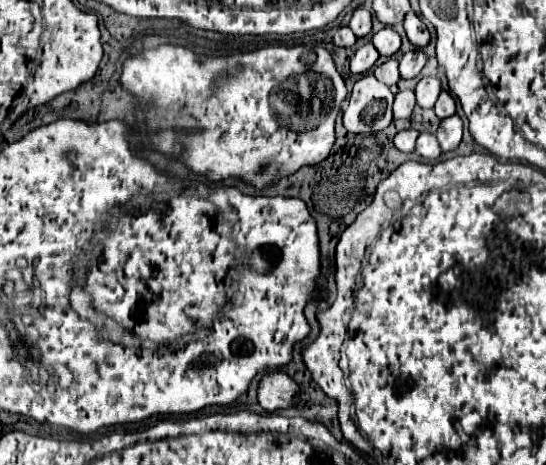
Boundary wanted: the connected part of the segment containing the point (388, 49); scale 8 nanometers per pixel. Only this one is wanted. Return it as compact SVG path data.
M386 27L378 33L374 33L372 43L382 57L392 57L400 49L400 35L396 31L392 31L390 27Z

